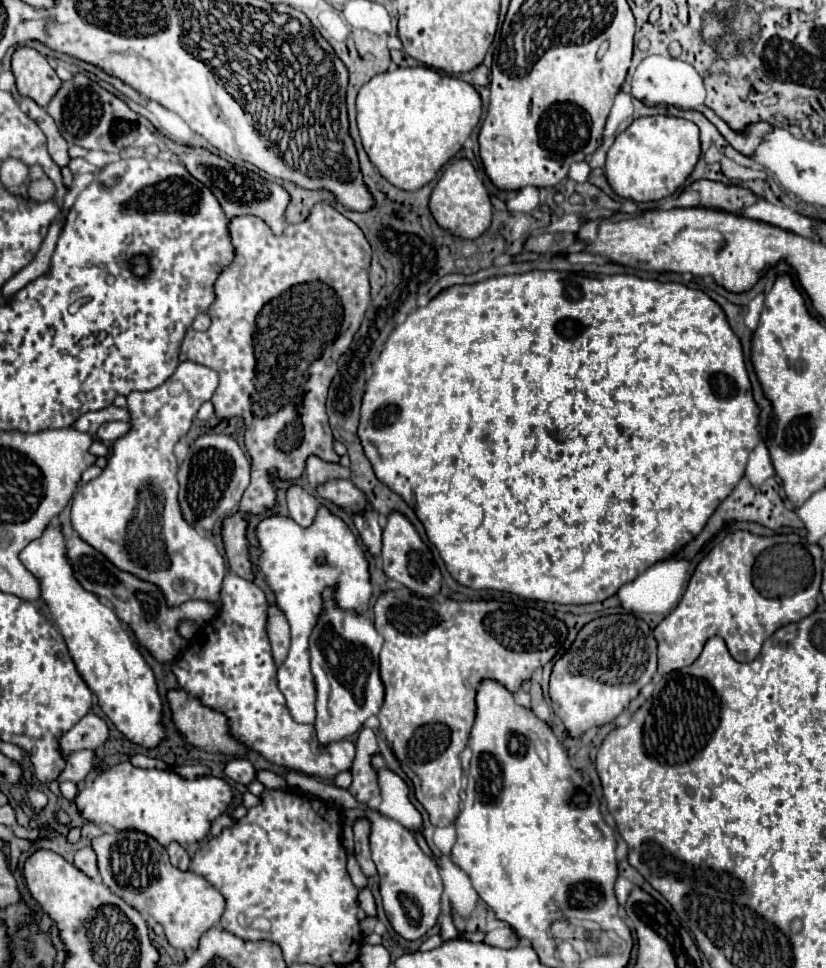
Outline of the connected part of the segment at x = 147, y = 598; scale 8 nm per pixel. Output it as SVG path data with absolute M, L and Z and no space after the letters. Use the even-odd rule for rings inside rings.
M78 534L68 538L66 546L68 546L68 560L70 560L72 568L74 568L76 580L88 592L94 592L96 596L104 596L108 602L112 602L112 606L116 610L116 616L134 630L138 642L142 646L146 646L152 652L152 656L156 660L160 660L160 662L176 660L184 652L184 648L178 646L180 644L180 636L176 632L180 622L194 620L198 624L206 624L206 622L210 622L216 616L216 608L212 608L212 604L202 602L202 600L188 600L188 602L180 604L178 608L168 606L164 594L160 592L160 588L156 584L140 580L138 576L134 576L130 572L118 570L116 566L112 566L112 562L104 554L94 550Z

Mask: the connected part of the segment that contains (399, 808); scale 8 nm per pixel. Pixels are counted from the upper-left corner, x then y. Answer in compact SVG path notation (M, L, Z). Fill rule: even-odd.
M376 752L372 756L370 764L372 764L372 770L376 772L378 784L380 784L382 802L380 802L378 810L384 816L400 822L412 834L420 834L422 832L422 814L410 802L410 790L408 790L406 780L400 778L396 772L392 772L386 766L386 760L382 758L380 752Z

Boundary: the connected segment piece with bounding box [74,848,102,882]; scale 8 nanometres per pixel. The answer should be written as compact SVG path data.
M82 848L76 852L74 856L74 866L78 870L82 870L88 878L92 878L94 882L102 882L102 878L98 876L98 868L96 868L96 860L94 860L94 850L92 848Z

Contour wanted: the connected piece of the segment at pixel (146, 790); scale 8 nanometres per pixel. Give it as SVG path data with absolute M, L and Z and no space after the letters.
M122 762L114 768L110 768L108 772L102 772L90 788L80 790L76 804L80 814L100 826L100 824L110 824L112 828L138 828L140 832L146 832L148 836L154 836L162 846L170 844L170 842L178 842L182 846L200 842L204 838L210 836L210 826L212 822L222 816L224 812L228 812L228 808L234 802L234 794L232 794L232 786L224 780L224 778L216 778L216 776L200 776L194 780L186 780L182 776L178 776L172 770L142 770L132 766L130 762Z

